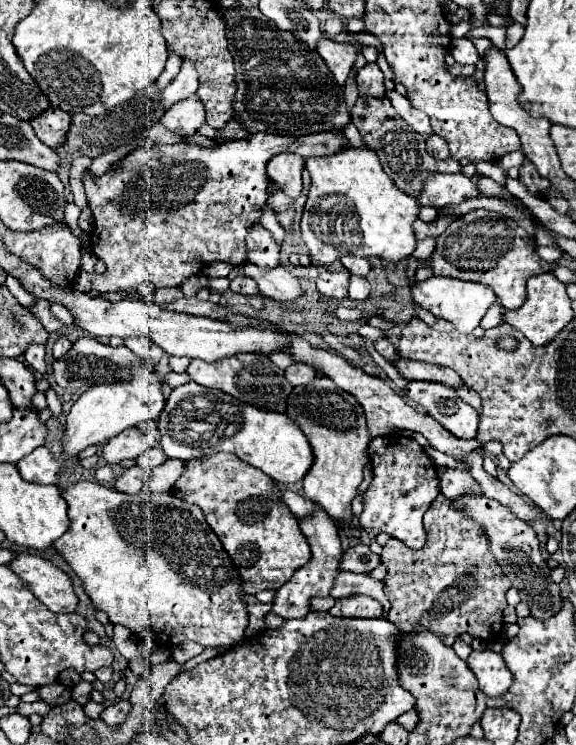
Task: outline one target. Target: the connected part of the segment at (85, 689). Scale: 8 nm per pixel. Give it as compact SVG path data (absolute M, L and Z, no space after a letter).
M81 681L81 683L77 683L75 689L73 689L73 699L79 701L81 705L85 705L85 703L91 699L91 697L89 697L91 691L93 691L93 685L87 683L87 681Z

